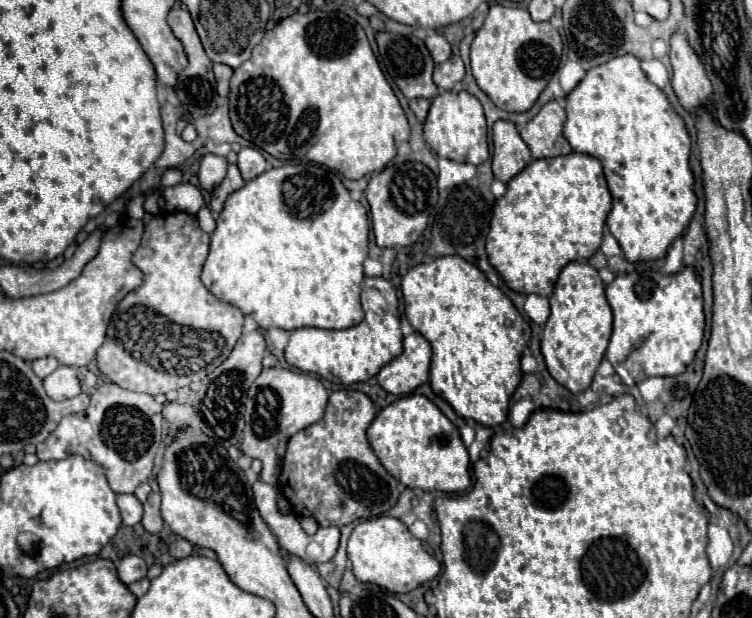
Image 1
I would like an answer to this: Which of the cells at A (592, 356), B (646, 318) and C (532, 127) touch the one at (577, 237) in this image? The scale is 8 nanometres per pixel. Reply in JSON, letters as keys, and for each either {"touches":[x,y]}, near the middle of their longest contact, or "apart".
{"A":{"touches":[560,271]},"B":"apart","C":{"touches":[553,156]}}

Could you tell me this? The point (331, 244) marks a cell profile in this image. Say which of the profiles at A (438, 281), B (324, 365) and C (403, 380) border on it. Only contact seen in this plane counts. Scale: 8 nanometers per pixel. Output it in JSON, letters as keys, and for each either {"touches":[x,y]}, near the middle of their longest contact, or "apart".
{"A":"apart","B":{"touches":[328,328]},"C":"apart"}

